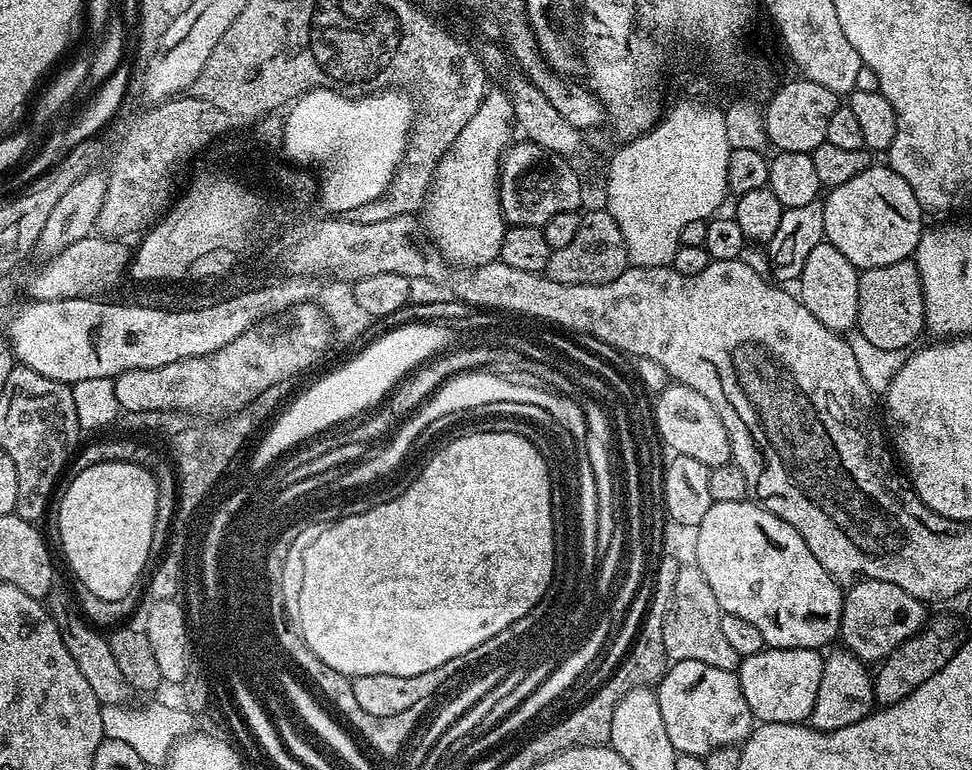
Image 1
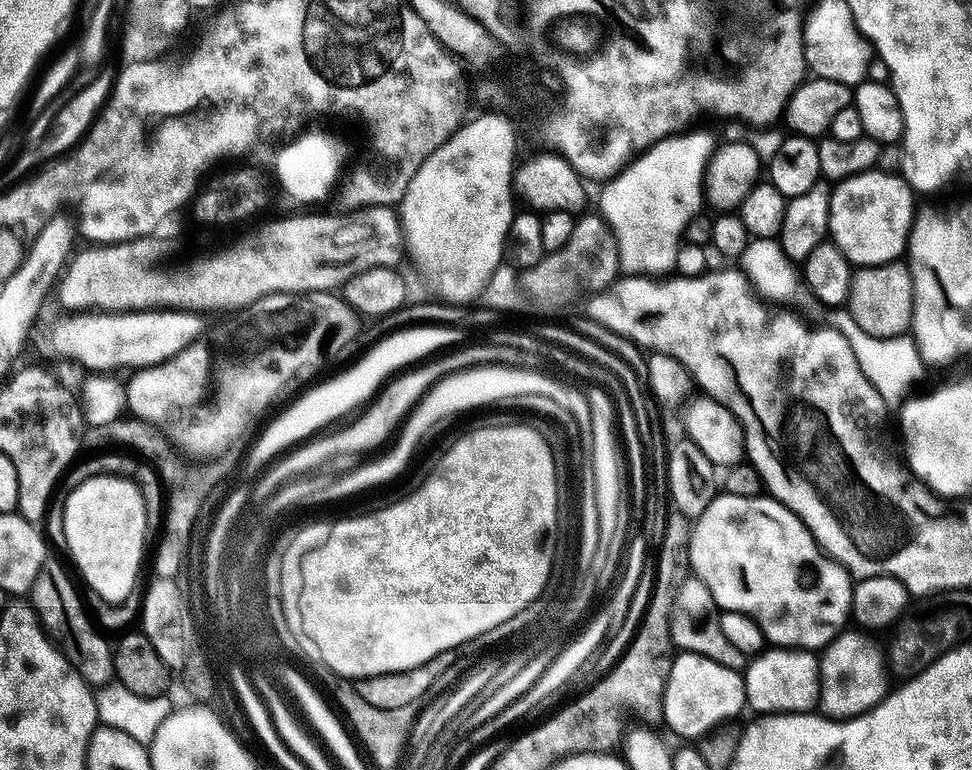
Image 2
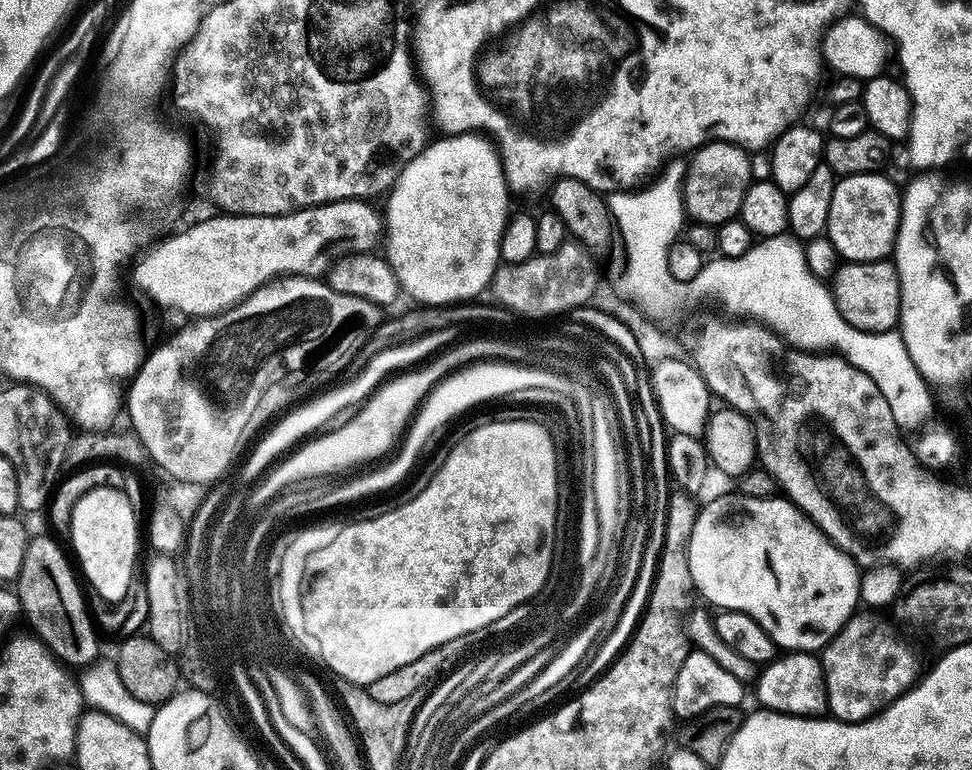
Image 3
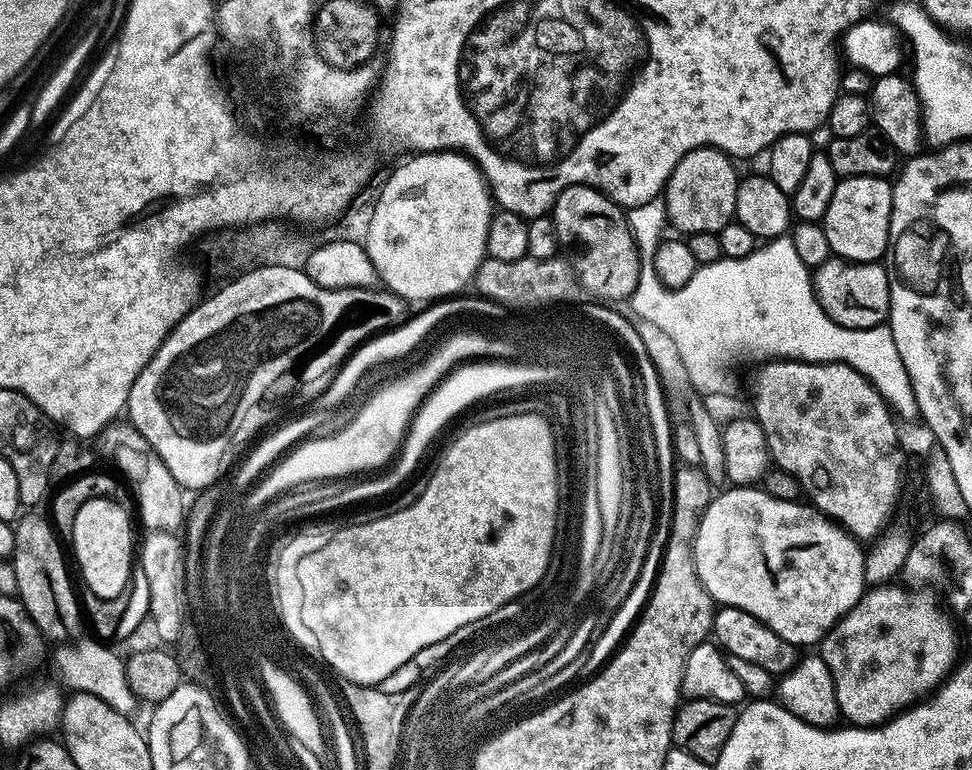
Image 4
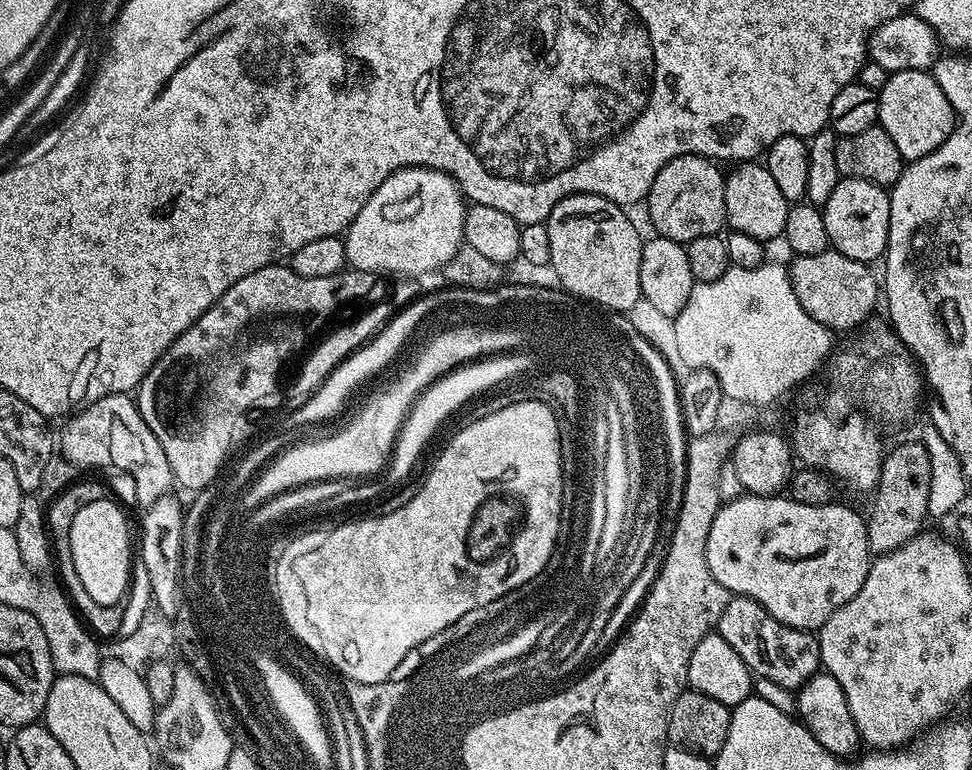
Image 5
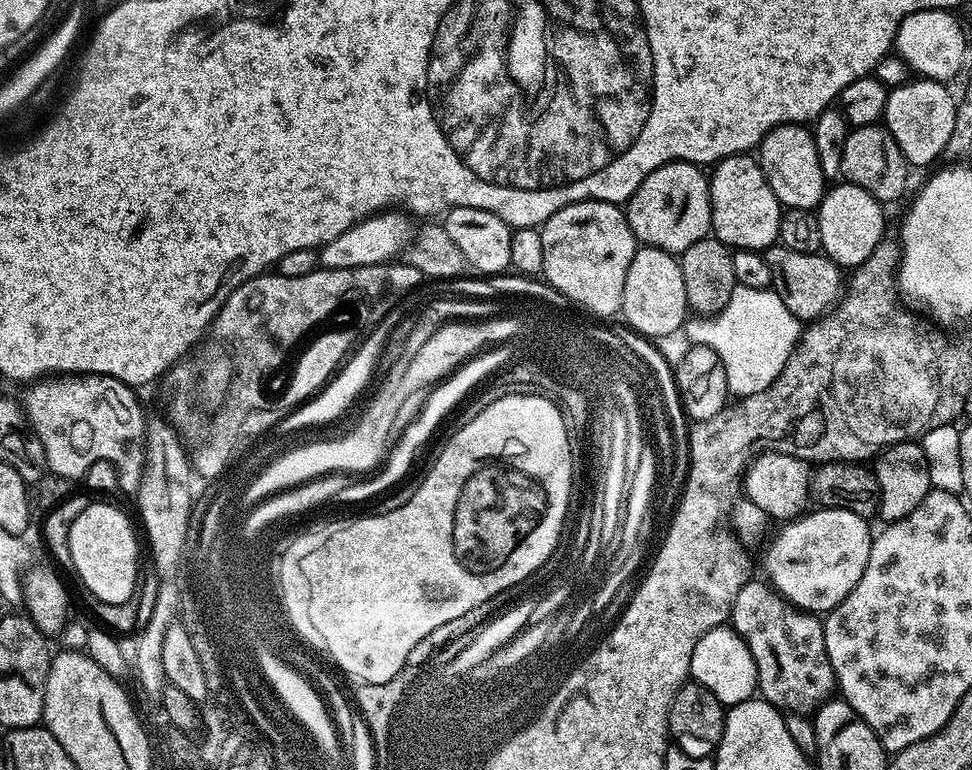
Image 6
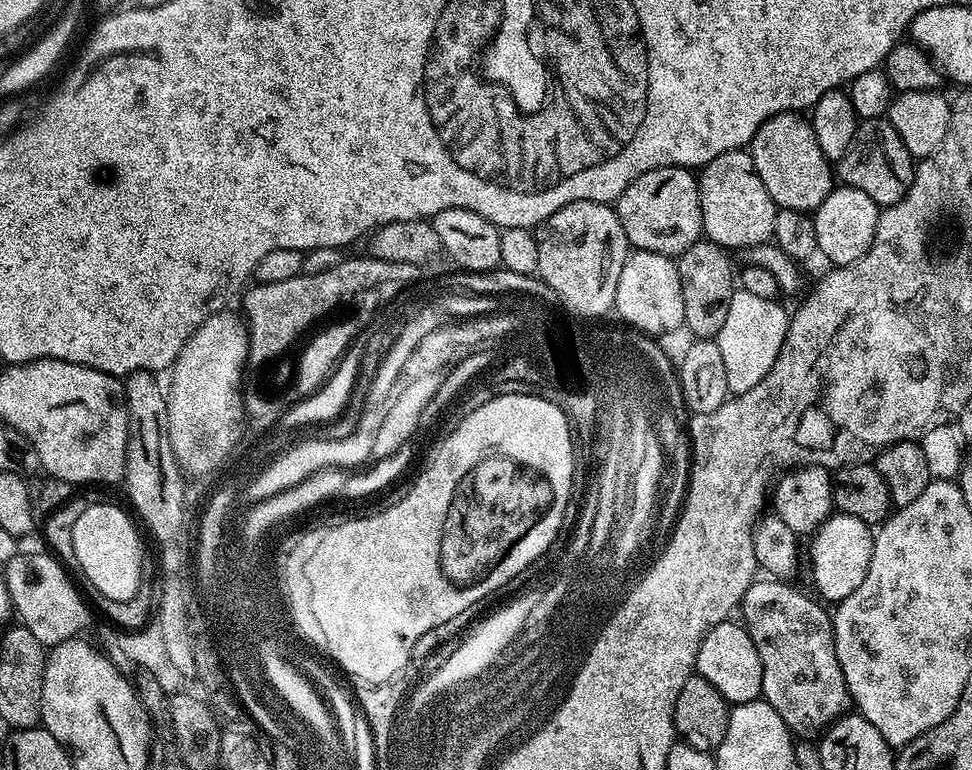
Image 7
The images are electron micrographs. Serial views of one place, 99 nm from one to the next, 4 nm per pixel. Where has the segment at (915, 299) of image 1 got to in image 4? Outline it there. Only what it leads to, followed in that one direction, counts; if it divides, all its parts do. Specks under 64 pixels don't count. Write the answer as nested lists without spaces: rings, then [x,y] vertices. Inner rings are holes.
[[[829,258],[811,273],[813,290],[822,310],[843,327],[870,328],[883,325],[888,319],[890,286],[887,267],[883,263],[858,264],[854,260]]]

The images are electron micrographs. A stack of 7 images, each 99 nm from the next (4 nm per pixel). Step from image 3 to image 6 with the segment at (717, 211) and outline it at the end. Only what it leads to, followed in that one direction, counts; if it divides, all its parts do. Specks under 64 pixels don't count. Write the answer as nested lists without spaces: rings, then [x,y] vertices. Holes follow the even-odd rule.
[[[673,160],[671,164],[658,166],[638,186],[638,190],[626,202],[626,215],[632,232],[641,245],[661,248],[673,254],[679,254],[694,246],[694,242],[703,240],[712,230],[712,203],[708,189],[709,177],[705,169],[698,164],[687,164],[685,160]]]

